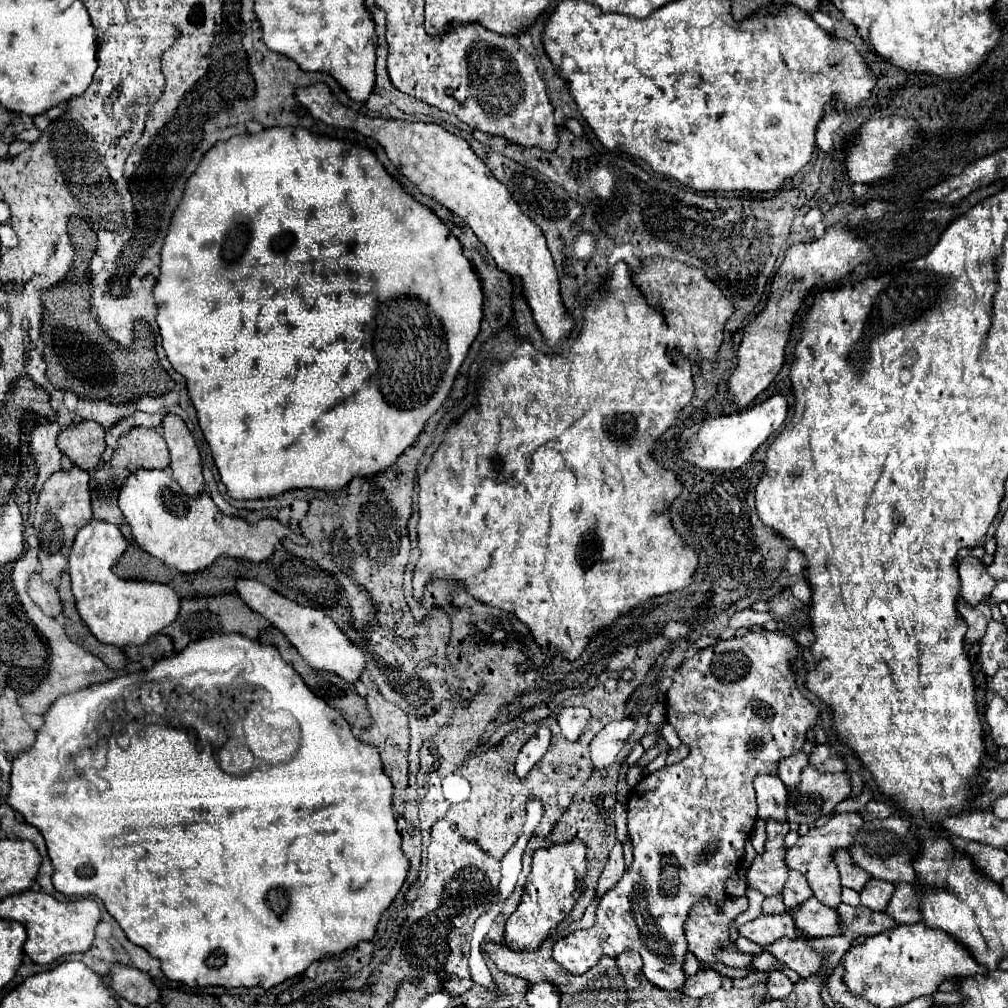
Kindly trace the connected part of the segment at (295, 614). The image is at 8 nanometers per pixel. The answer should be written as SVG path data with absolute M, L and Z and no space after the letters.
M237 579L235 583L239 597L259 615L263 615L271 625L275 625L277 629L281 629L281 633L295 645L295 649L299 651L299 655L315 669L327 669L333 671L335 675L339 675L341 679L355 683L365 667L365 655L361 649L357 649L347 635L319 609L313 607L305 607L299 605L283 595L279 595L277 591L273 591L271 587L255 581L255 579Z

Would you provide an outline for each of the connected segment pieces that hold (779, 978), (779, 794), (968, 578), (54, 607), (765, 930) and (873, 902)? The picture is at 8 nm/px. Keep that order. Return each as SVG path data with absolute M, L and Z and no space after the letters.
M771 971L769 979L767 979L767 987L769 987L769 997L771 999L783 999L785 995L791 993L793 983L791 983L791 979L785 973Z
M755 775L755 791L757 791L757 805L759 805L759 819L785 819L785 805L787 805L787 787L777 775Z
M967 555L959 561L959 579L961 579L959 595L973 607L979 605L981 601L985 601L997 583L987 573L987 565L981 559L971 557L971 555Z
M39 573L31 575L29 579L29 585L27 585L27 591L29 591L29 597L41 607L41 611L49 617L55 617L57 613L61 613L61 601L59 601L59 593L57 593L57 587L43 581L39 577Z
M789 913L761 915L761 917L741 925L739 933L743 937L747 937L749 941L755 941L757 945L769 945L769 943L775 943L775 939L793 937L795 935L795 923L793 923Z
M869 879L869 883L863 887L861 895L861 905L873 909L873 911L883 911L895 891L895 885L889 881L881 879Z

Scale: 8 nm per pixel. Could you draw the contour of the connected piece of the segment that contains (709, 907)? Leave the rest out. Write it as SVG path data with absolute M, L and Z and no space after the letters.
M745 895L727 897L727 899L723 899L723 903L711 903L711 899L703 899L703 903L695 903L695 907L691 907L691 915L687 917L687 923L685 923L685 939L687 939L689 951L701 963L725 963L727 967L735 967L735 969L741 969L741 967L751 969L755 955L739 953L727 933L727 927L735 921L735 917L739 913L743 913L747 909L747 905L749 905L749 901Z

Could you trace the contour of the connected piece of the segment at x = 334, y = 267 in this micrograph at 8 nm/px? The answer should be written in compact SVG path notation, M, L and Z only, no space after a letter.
M269 127L263 129L261 133L243 133L243 135L233 135L227 141L219 141L215 143L199 161L195 173L189 177L185 189L183 189L183 199L179 203L179 207L175 209L175 215L171 217L163 247L161 247L161 275L153 287L153 297L157 303L157 325L161 329L161 337L163 337L163 349L167 353L167 359L171 361L173 369L177 373L181 373L187 381L187 391L189 397L197 409L197 419L199 419L199 427L211 447L211 455L213 461L219 469L221 481L227 487L229 497L233 499L259 499L259 497L273 497L273 495L281 495L287 489L303 489L303 487L313 487L313 489L323 489L323 491L335 491L345 487L355 475L371 475L371 473L379 473L385 467L393 465L393 461L409 447L413 445L413 441L417 439L417 435L423 431L427 419L441 407L441 403L447 399L451 385L455 381L455 375L463 363L463 359L467 357L467 351L473 343L473 339L479 333L479 325L483 319L483 291L481 291L481 283L469 263L469 259L463 255L461 251L461 243L459 239L449 231L449 227L425 205L421 205L415 197L411 197L397 179L393 179L387 169L381 165L381 161L375 157L373 149L363 147L363 145L355 145L349 141L339 141L327 135L315 135L305 127Z

